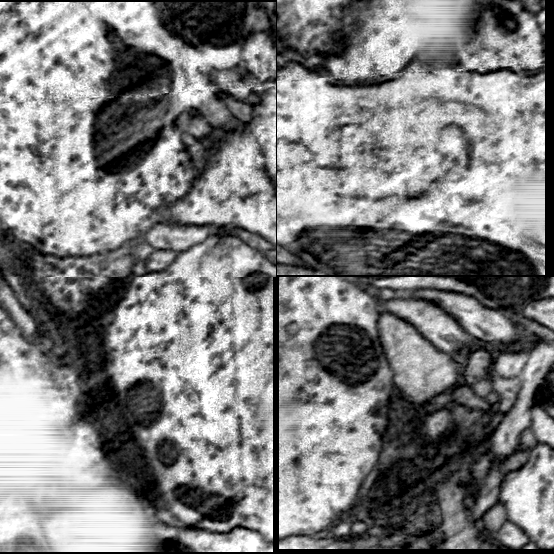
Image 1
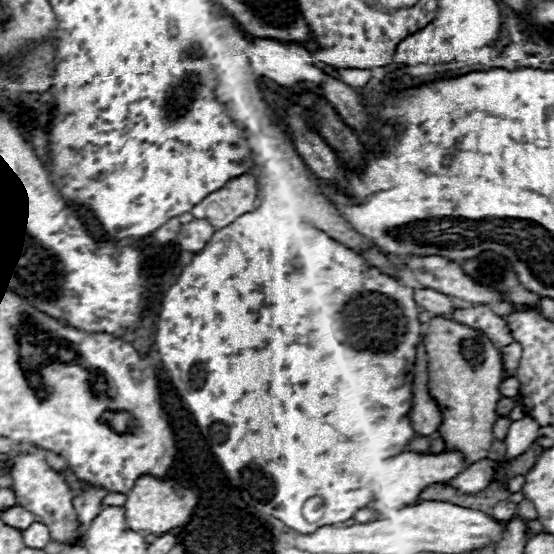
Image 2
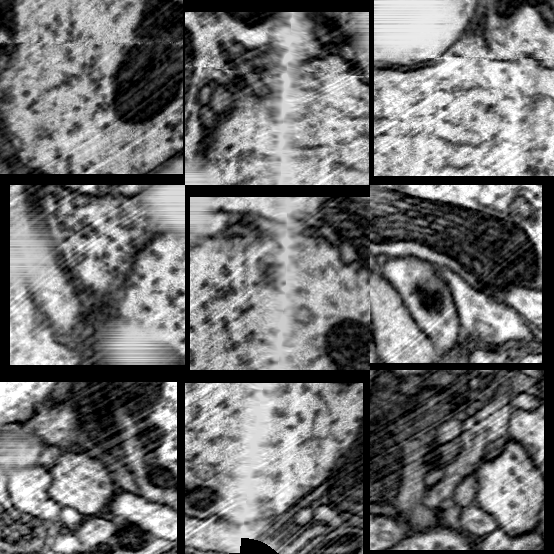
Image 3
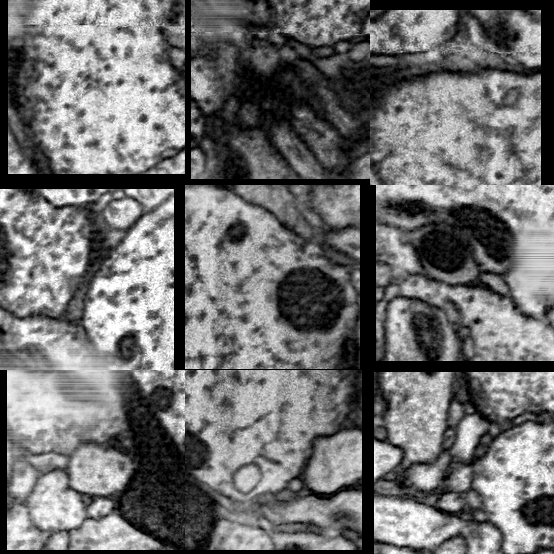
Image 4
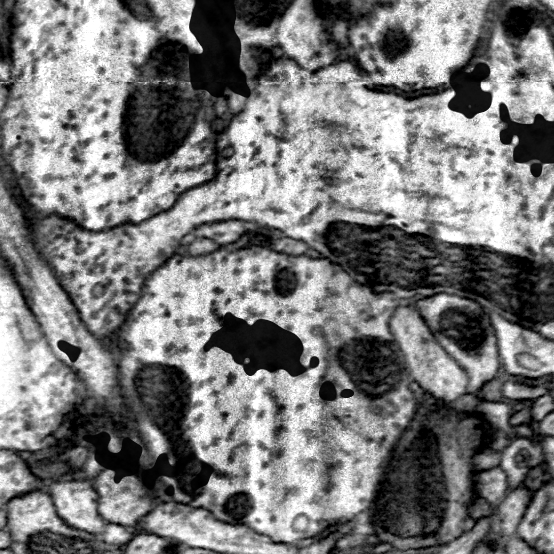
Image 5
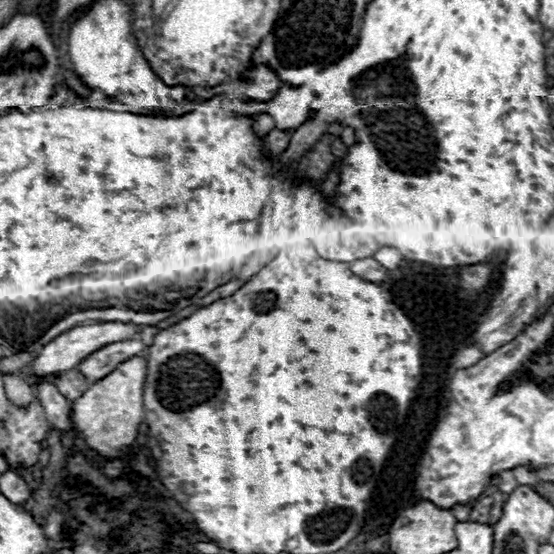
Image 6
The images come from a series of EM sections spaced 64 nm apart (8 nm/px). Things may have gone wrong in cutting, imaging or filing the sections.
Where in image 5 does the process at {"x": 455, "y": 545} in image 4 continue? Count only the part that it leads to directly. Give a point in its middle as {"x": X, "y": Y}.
{"x": 513, "y": 508}

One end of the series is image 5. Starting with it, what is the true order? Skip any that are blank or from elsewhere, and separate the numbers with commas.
5, 3, 1, 6, 2, 4

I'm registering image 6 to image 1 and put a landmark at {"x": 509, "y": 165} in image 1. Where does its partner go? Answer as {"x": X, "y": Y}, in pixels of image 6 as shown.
{"x": 15, "y": 211}

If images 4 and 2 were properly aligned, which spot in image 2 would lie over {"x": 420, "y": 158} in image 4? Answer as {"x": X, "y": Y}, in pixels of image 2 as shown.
{"x": 480, "y": 162}

